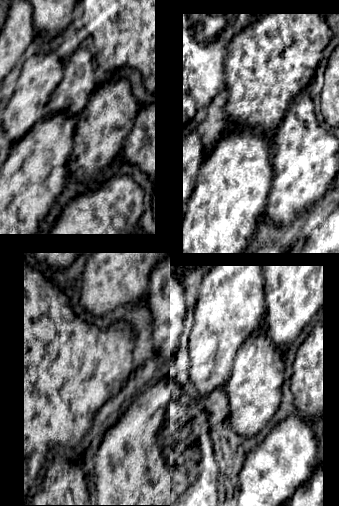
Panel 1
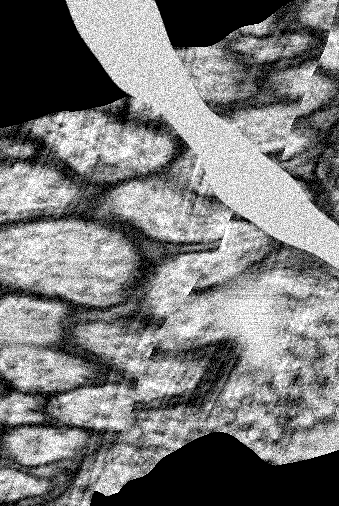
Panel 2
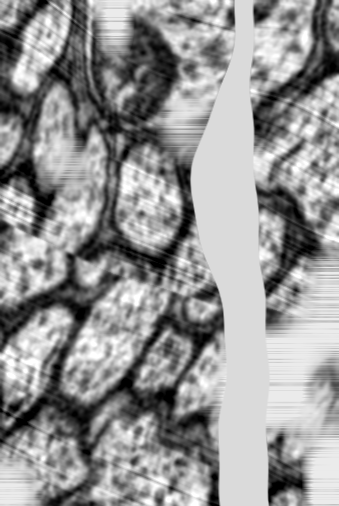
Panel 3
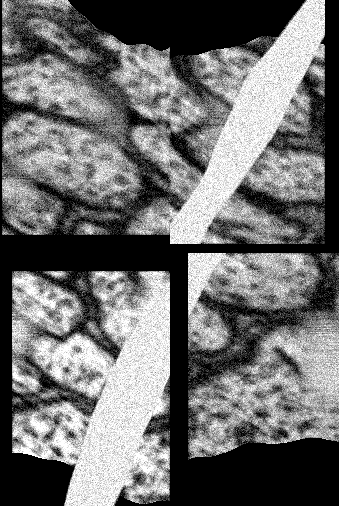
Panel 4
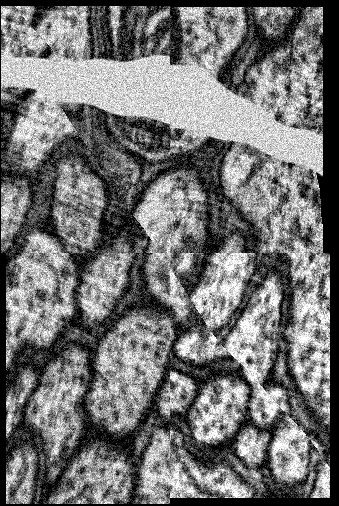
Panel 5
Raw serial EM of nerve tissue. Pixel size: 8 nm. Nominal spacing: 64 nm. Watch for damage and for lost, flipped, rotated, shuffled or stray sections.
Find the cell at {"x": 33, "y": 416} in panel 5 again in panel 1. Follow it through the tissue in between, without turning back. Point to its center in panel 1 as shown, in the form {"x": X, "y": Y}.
{"x": 308, "y": 157}

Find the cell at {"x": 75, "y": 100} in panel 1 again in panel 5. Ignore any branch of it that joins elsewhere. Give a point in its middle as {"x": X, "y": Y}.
{"x": 251, "y": 447}

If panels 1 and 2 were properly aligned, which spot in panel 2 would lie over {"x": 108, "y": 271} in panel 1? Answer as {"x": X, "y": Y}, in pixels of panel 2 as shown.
{"x": 217, "y": 320}

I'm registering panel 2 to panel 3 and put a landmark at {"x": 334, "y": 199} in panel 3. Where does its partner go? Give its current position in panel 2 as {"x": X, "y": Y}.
{"x": 266, "y": 379}

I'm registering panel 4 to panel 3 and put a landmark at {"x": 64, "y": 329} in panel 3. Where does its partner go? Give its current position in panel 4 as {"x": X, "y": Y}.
{"x": 88, "y": 116}

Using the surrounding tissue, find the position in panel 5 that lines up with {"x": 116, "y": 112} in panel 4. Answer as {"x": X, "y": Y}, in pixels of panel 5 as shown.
{"x": 74, "y": 329}

